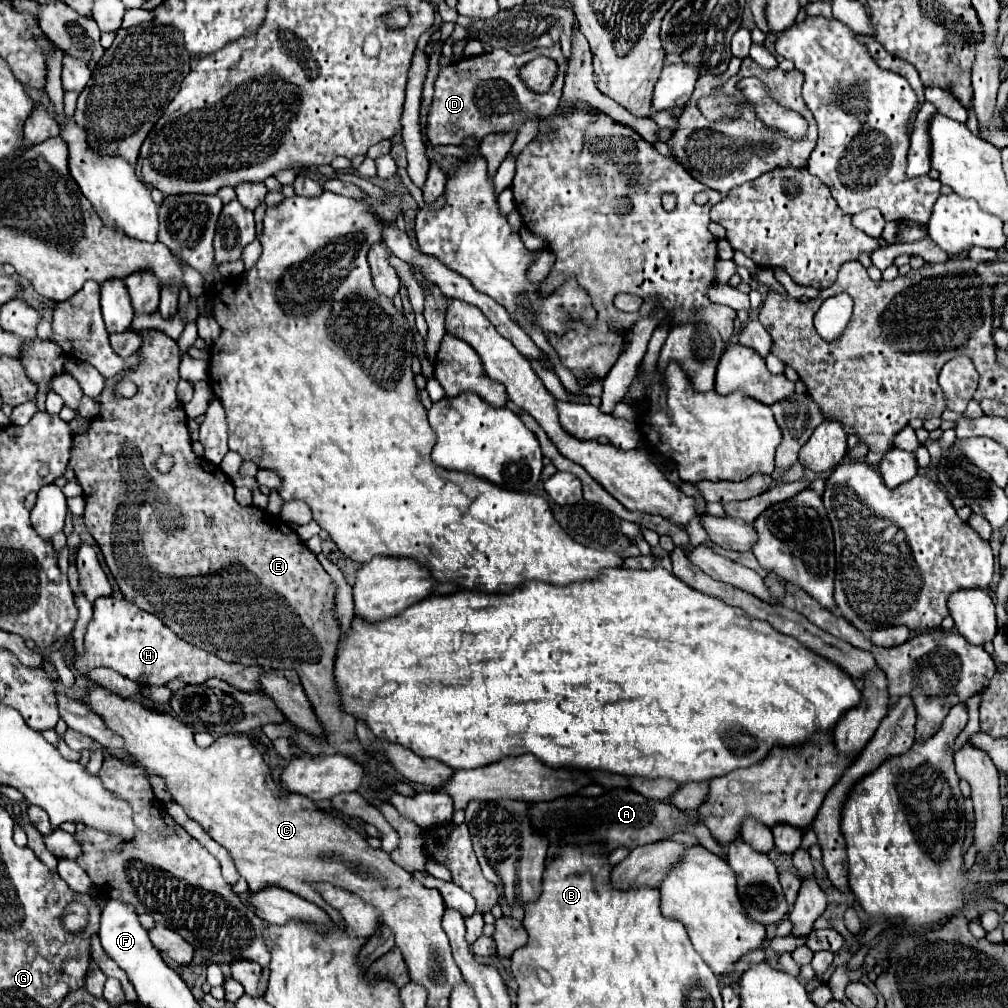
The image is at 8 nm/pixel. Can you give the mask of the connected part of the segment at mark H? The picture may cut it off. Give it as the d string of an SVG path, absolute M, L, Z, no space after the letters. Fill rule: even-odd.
M112 596L100 598L94 602L94 616L92 616L92 622L88 624L88 630L84 636L84 646L86 646L86 650L82 656L76 658L76 654L74 654L74 666L78 668L80 674L86 674L88 670L98 668L98 666L106 666L106 668L116 670L118 674L122 674L124 678L128 678L140 686L148 686L148 684L150 686L166 686L174 678L184 680L186 684L204 684L210 678L220 678L220 680L226 680L228 684L232 684L234 688L252 692L252 690L260 690L260 678L266 674L266 670L260 666L228 664L212 654L184 642L168 626L164 626L162 620L158 620L154 614L136 608L132 602L128 602L124 598L112 598Z

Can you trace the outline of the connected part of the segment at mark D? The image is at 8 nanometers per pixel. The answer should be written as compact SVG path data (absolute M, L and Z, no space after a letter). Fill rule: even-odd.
M558 44L550 48L534 48L532 52L520 56L514 56L502 48L494 48L492 52L484 52L472 58L462 58L442 68L434 82L434 98L428 112L428 124L426 124L430 144L462 146L462 142L468 136L474 136L480 142L482 136L490 136L490 134L510 134L510 132L518 134L526 122L530 120L540 122L550 118L560 104L566 70L568 70L568 62L564 60ZM538 54L556 60L560 66L558 78L554 80L552 88L540 96L530 92L518 78L520 64L526 64Z

